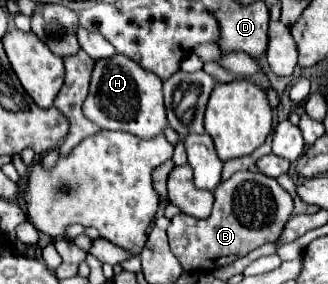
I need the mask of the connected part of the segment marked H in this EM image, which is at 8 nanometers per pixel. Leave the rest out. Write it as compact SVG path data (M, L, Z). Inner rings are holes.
M117 54L113 58L99 58L91 74L83 114L103 130L123 130L141 138L157 136L167 124L161 86L163 82L153 72L141 68L135 60L129 60L129 56Z

